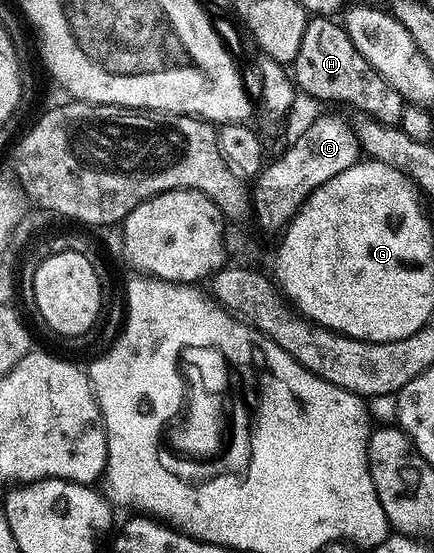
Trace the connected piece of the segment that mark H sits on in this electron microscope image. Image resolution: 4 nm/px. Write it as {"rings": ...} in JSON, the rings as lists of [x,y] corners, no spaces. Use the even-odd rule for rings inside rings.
{"rings":[[[313,16],[306,23],[303,32],[303,42],[299,44],[299,54],[293,59],[291,65],[291,75],[294,84],[302,93],[307,92],[319,100],[343,100],[347,104],[354,104],[357,110],[362,113],[374,116],[376,120],[381,120],[385,124],[400,125],[401,115],[406,106],[406,101],[401,99],[399,90],[395,86],[388,84],[379,73],[355,50],[355,42],[345,32],[344,27],[336,19],[328,16]]]}

